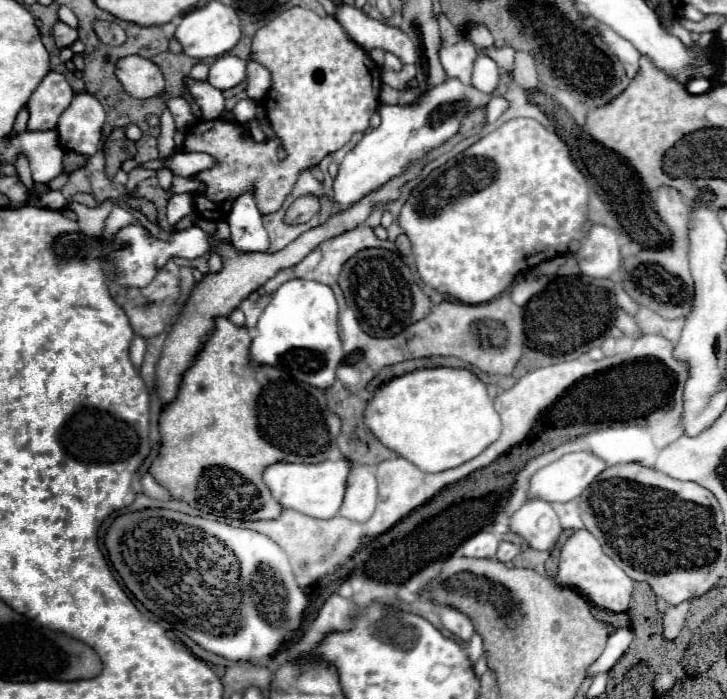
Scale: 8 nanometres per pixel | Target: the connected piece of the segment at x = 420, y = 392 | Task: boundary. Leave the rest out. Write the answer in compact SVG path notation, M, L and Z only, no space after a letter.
M447 367L413 371L409 375L391 379L387 385L381 385L365 409L365 425L385 447L427 473L439 473L463 465L487 449L501 433L499 413L493 409L493 399L487 395L485 383L467 369Z

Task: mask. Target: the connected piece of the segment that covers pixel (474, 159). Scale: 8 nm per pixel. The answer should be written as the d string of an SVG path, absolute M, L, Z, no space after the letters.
M511 119L455 159L433 169L411 191L397 223L411 241L411 255L421 281L443 295L447 293L459 299L461 303L477 305L507 291L519 273L531 271L531 267L545 259L565 255L571 241L585 239L583 225L589 217L587 201L587 179L575 167L569 149L559 135L535 119Z

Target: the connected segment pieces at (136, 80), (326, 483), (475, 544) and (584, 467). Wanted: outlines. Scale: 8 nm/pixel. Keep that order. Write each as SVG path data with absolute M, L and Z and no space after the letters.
M129 55L117 61L117 79L123 89L135 93L135 99L149 99L163 91L165 79L161 69L139 55Z
M321 461L321 463L273 463L265 467L263 481L273 499L283 509L293 509L315 519L331 519L339 513L345 493L345 479L349 473L347 461Z
M481 531L481 533L473 535L471 539L467 539L457 549L457 555L463 555L463 557L495 557L497 547L499 547L499 539L493 533Z
M569 453L529 479L529 497L549 503L577 499L607 465L593 453Z

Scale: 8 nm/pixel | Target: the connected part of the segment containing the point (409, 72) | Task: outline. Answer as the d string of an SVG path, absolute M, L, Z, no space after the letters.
M406 64L401 67L401 71L391 71L391 69L381 69L381 79L385 85L393 89L405 89L409 82L415 78L417 66L415 64Z

